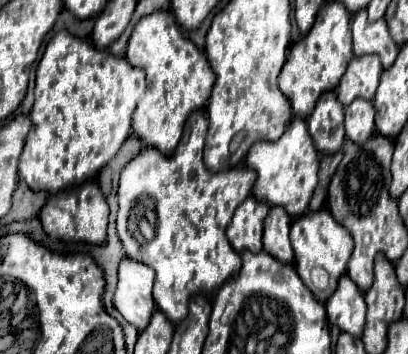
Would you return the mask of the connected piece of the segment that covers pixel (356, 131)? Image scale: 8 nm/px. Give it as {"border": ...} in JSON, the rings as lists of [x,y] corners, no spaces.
{"border":[[[356,98],[346,106],[346,138],[362,144],[374,134],[374,106],[370,100]]]}

